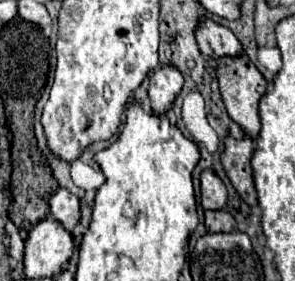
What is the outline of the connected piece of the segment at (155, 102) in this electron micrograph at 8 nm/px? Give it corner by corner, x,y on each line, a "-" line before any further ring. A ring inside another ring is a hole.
167,63
161,69
157,69
149,83
149,99
153,111
159,115
169,111
175,97
181,93
181,87
183,87
183,75
175,65

